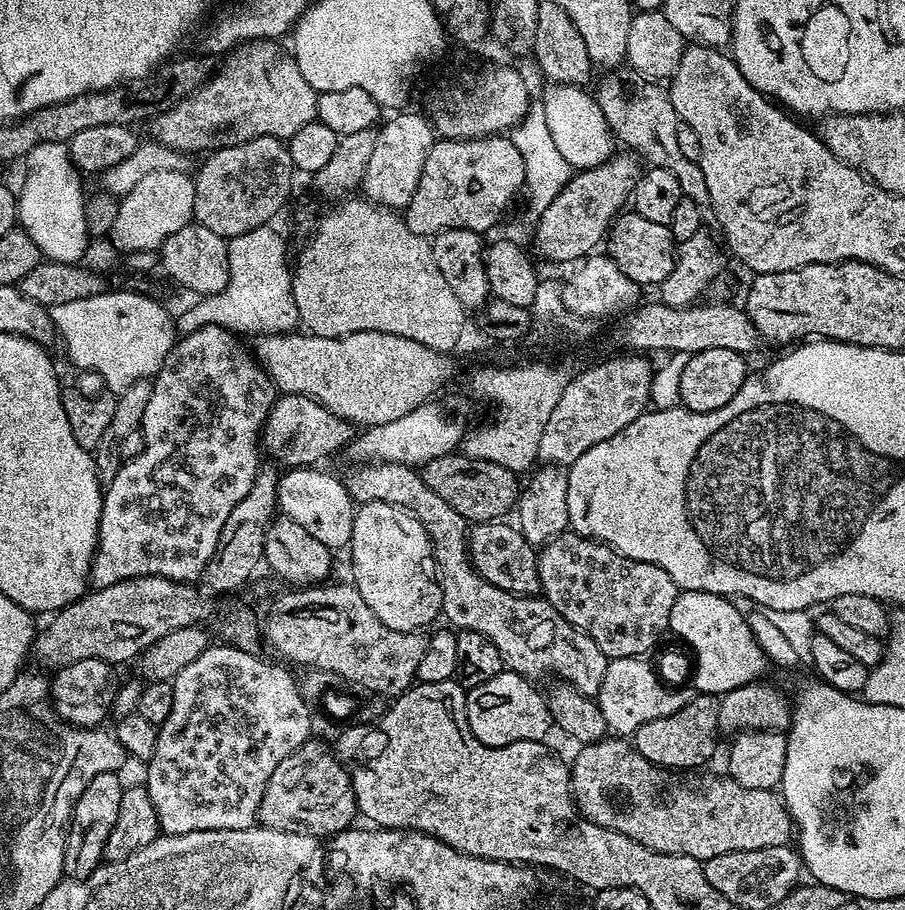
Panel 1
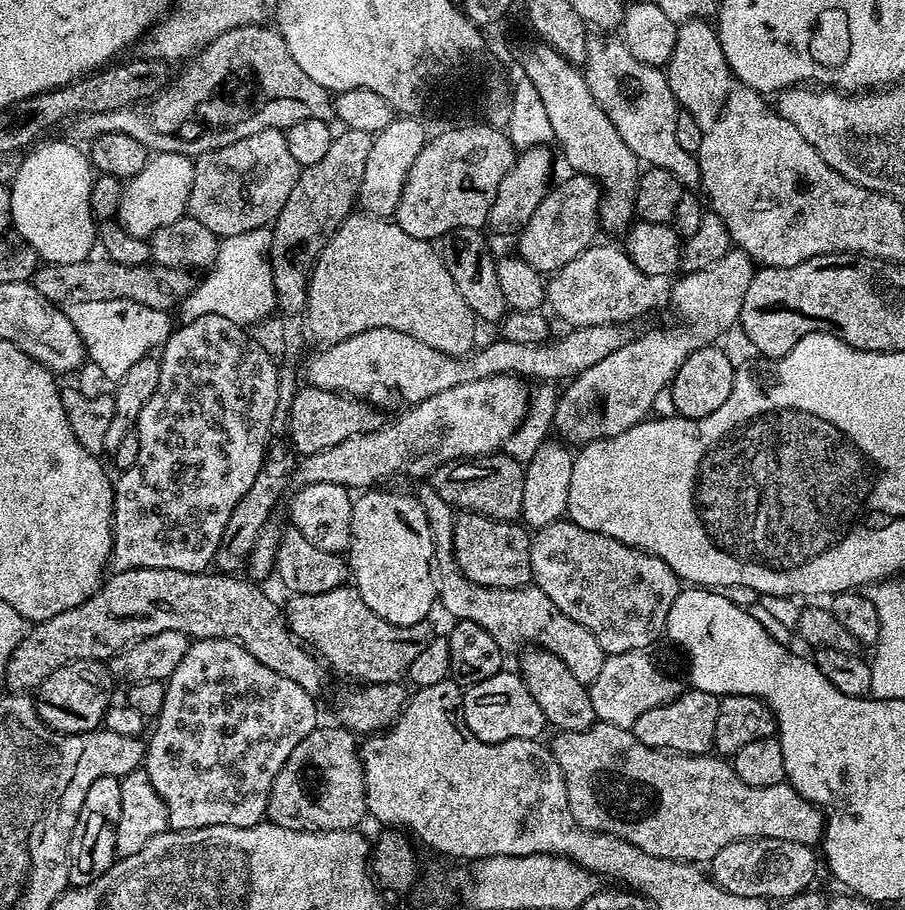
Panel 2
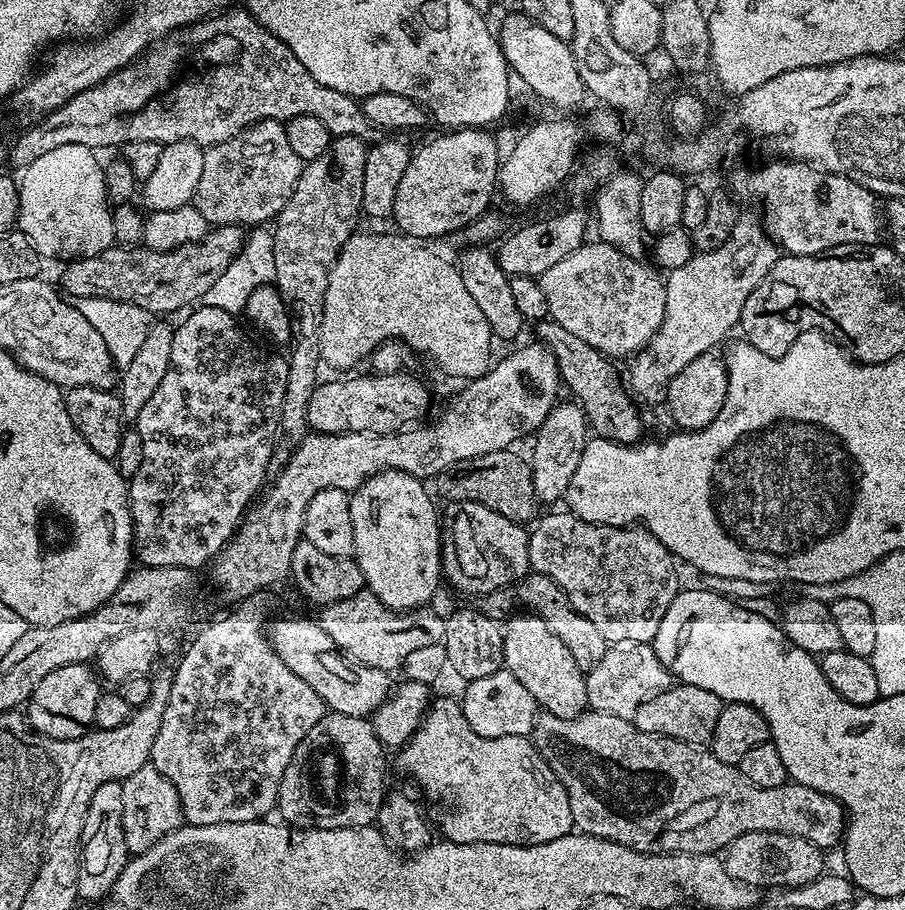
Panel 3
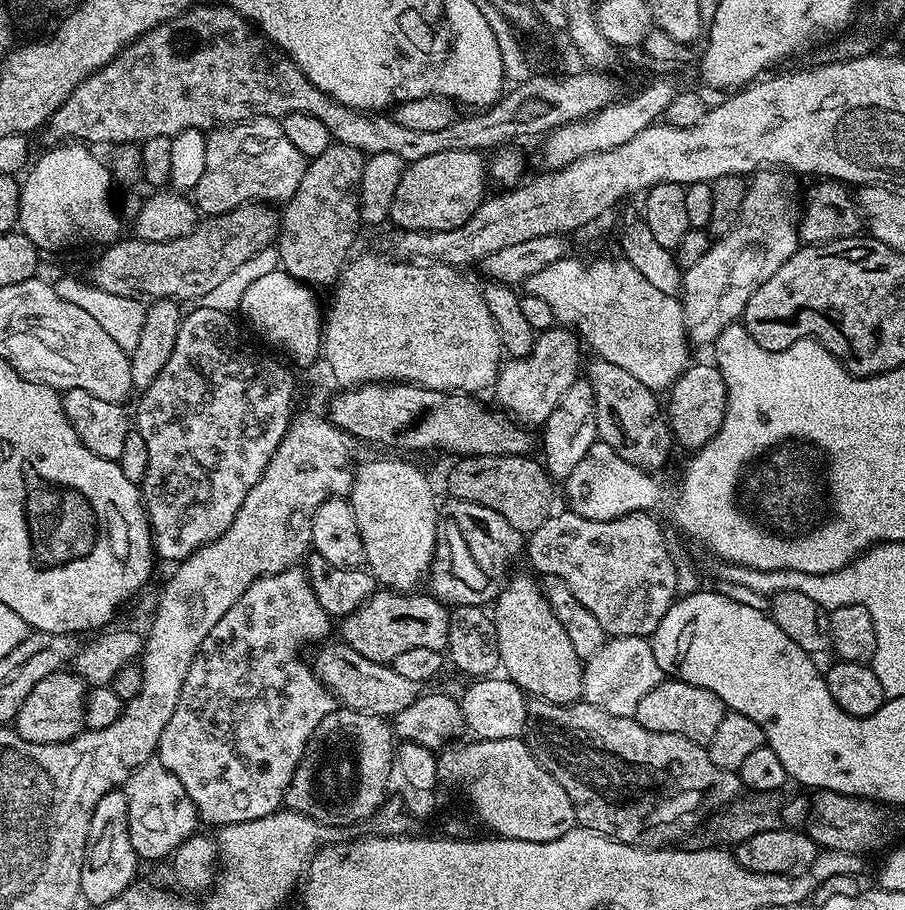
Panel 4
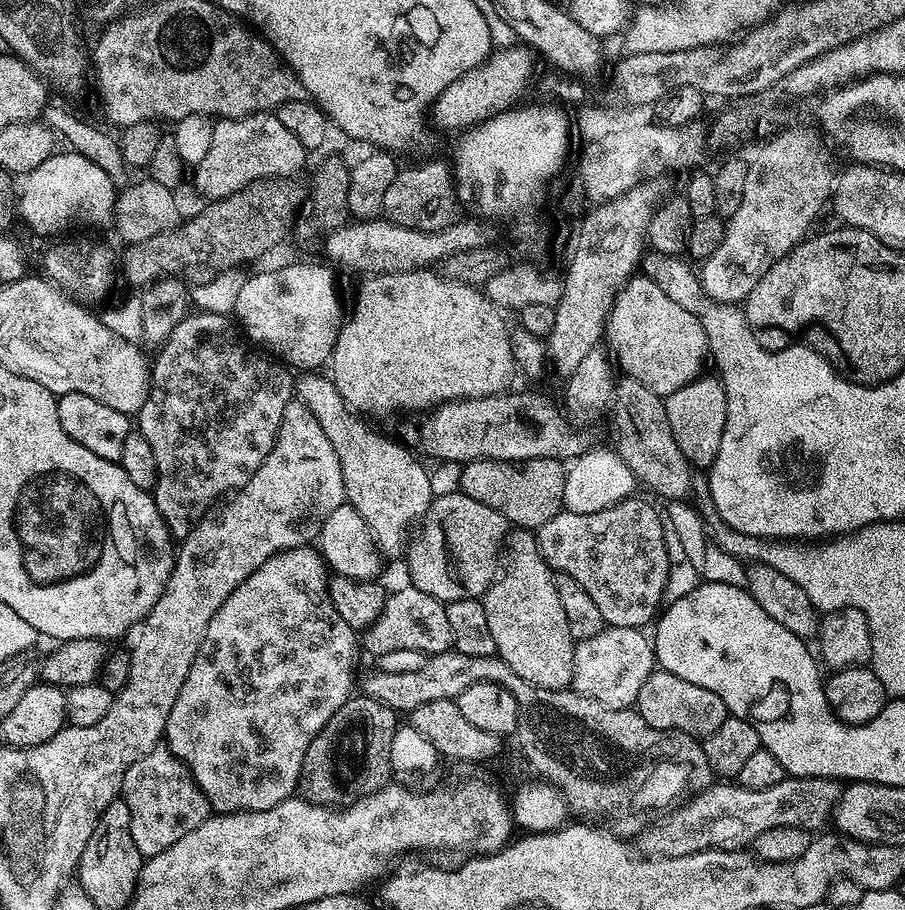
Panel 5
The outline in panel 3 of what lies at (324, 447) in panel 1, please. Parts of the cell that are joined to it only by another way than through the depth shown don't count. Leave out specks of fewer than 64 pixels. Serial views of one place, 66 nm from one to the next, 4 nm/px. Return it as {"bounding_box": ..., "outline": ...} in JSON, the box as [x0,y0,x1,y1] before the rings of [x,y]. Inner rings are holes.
{"bounding_box":[308,374,428,436],"outline":[[[371,374],[372,376],[352,376],[349,380],[328,380],[317,383],[308,403],[308,427],[313,433],[325,432],[337,436],[343,432],[354,434],[390,434],[401,431],[423,421],[428,412],[428,388],[420,380],[405,374]]]}

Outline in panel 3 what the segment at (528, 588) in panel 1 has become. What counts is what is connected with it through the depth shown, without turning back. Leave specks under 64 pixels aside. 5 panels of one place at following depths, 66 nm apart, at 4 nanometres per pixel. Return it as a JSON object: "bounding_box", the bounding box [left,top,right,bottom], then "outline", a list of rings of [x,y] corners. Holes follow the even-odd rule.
{"bounding_box":[440,502,528,596],"outline":[[[478,502],[445,503],[440,563],[443,579],[447,583],[449,580],[458,591],[468,596],[488,596],[507,584],[515,585],[528,575],[528,532]]]}

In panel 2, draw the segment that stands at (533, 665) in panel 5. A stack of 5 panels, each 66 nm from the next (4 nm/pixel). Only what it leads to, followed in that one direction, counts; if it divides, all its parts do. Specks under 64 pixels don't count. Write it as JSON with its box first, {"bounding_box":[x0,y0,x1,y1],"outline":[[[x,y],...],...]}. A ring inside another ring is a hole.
{"bounding_box":[518,646,597,732],"outline":[[[539,646],[529,647],[520,658],[518,675],[524,679],[526,690],[534,694],[534,702],[542,706],[544,719],[551,727],[553,724],[560,732],[581,732],[597,723],[594,706],[588,697],[588,688],[582,682],[578,682],[574,674],[570,674],[562,658]]]}

